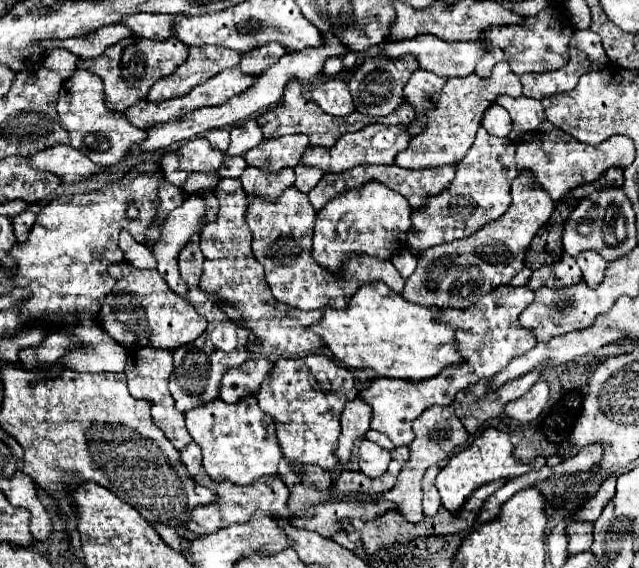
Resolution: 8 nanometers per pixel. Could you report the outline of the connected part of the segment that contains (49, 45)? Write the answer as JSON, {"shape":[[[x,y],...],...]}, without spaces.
{"shape":[[[116,23],[116,25],[100,27],[98,31],[82,35],[82,37],[64,39],[64,41],[46,41],[44,47],[46,47],[46,51],[50,51],[54,47],[64,47],[82,59],[94,59],[94,57],[102,55],[108,45],[114,45],[114,43],[122,41],[124,37],[130,37],[130,29],[126,25]]]}

